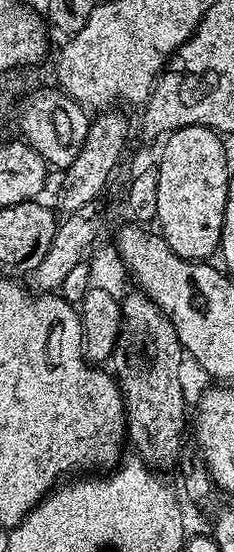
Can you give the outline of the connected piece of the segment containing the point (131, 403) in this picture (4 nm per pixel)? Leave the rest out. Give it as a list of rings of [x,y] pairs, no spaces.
[[[132,290],[120,297],[121,329],[117,335],[117,343],[113,345],[111,357],[112,375],[125,399],[125,423],[127,436],[134,444],[136,455],[140,456],[150,468],[162,470],[169,468],[182,459],[181,443],[185,440],[185,388],[181,385],[181,356],[183,349],[179,342],[179,334],[175,334],[175,326],[159,310],[159,306],[144,292]]]

